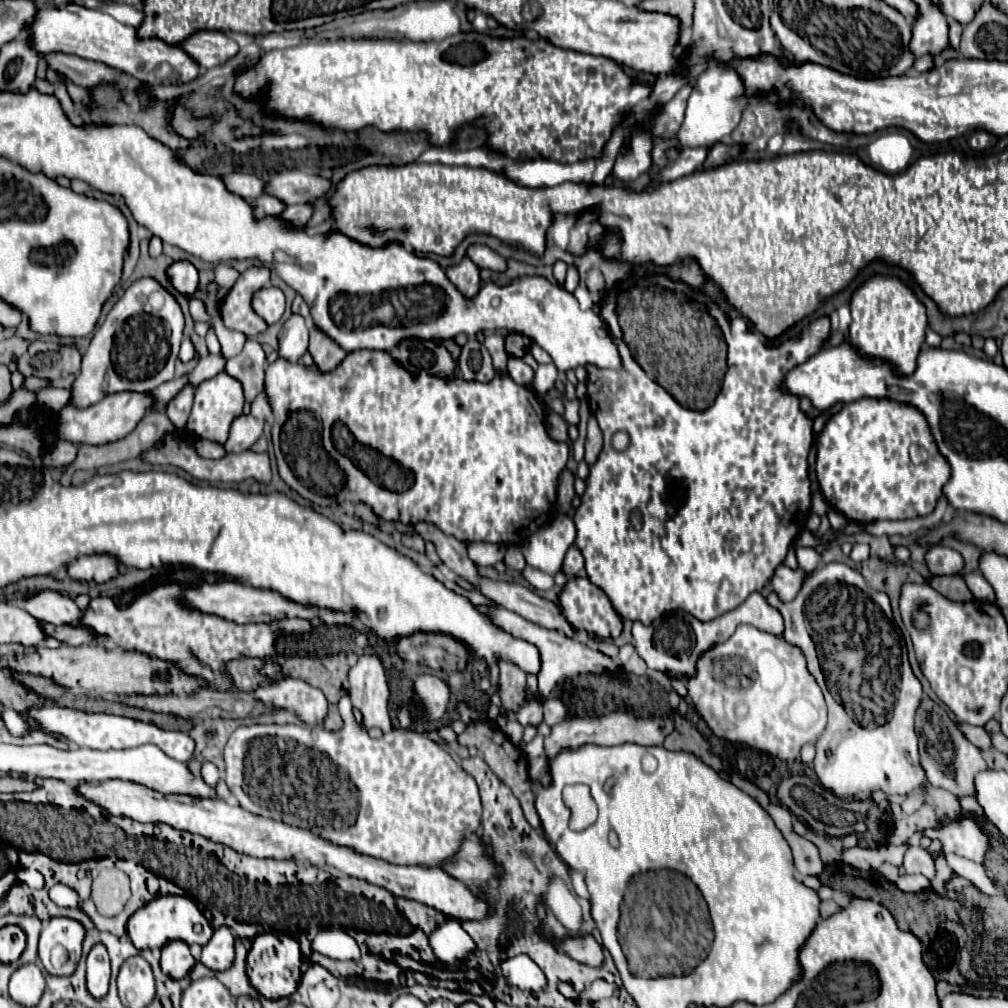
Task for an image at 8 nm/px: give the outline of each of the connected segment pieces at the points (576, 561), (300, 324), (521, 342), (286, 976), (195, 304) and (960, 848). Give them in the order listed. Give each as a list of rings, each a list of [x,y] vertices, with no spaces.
[[[570,547],[570,551],[566,553],[566,559],[564,559],[564,565],[562,565],[562,573],[568,575],[568,577],[574,577],[582,569],[584,569],[584,557],[582,557],[582,553],[578,551],[578,547]]]
[[[292,315],[284,323],[284,327],[282,327],[280,335],[278,335],[278,343],[280,343],[278,353],[280,353],[280,357],[286,359],[286,361],[296,363],[308,349],[308,333],[310,331],[306,327],[304,317]]]
[[[508,333],[506,337],[506,353],[510,353],[512,357],[524,357],[524,353],[528,353],[532,341],[526,335],[520,333]]]
[[[262,933],[252,939],[252,949],[248,951],[246,959],[246,973],[250,983],[268,999],[282,999],[290,997],[298,989],[300,981],[300,967],[302,967],[302,953],[300,945],[294,937],[288,935],[274,935],[274,933]]]
[[[190,299],[190,313],[194,317],[194,321],[210,321],[210,315],[206,311],[206,305],[202,299]]]
[[[972,815],[958,817],[950,823],[946,823],[940,830],[926,828],[922,830],[922,833],[923,836],[929,838],[940,839],[946,853],[956,853],[956,855],[962,855],[976,863],[984,863],[984,859],[992,847],[990,845],[992,835]]]

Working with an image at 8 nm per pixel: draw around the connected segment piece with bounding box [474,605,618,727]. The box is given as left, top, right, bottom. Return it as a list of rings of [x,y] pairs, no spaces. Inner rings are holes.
[[[474,605],[474,607],[476,607],[476,611],[480,615],[484,615],[498,629],[502,629],[502,631],[514,635],[516,639],[522,639],[522,641],[526,641],[526,643],[530,643],[530,645],[534,645],[538,649],[538,655],[540,655],[538,694],[543,706],[543,720],[551,727],[563,721],[567,716],[567,708],[564,703],[559,698],[551,696],[558,681],[568,679],[568,677],[576,677],[576,675],[586,675],[586,673],[604,673],[604,671],[616,673],[618,671],[618,665],[610,657],[606,657],[600,651],[588,647],[578,637],[566,637],[560,631],[544,629],[542,625],[536,625],[532,621],[526,621],[524,617],[512,613],[512,611],[504,609],[504,607],[496,607],[496,605]]]

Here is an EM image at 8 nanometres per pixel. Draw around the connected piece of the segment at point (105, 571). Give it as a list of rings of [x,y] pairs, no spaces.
[[[94,553],[94,555],[84,555],[78,557],[70,567],[68,567],[68,575],[72,579],[80,579],[80,581],[94,581],[94,583],[106,583],[112,581],[114,577],[118,577],[120,571],[120,563],[114,555],[108,553]]]

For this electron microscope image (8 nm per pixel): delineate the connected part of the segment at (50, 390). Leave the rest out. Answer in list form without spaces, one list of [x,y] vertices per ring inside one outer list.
[[[46,387],[38,393],[38,405],[50,411],[60,411],[64,405],[70,405],[72,391],[70,389],[56,389],[56,387]]]

